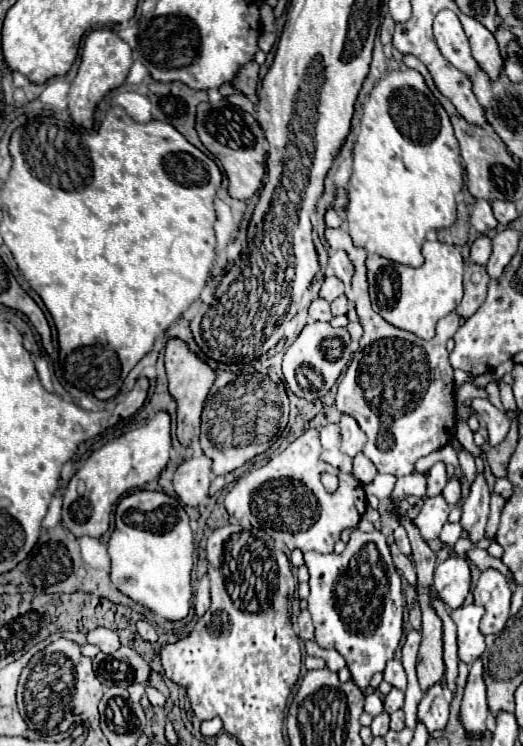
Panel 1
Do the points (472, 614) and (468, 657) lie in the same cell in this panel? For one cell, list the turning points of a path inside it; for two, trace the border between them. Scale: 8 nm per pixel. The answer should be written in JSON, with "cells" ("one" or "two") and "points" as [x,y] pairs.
{"cells":"one","points":[[465,621],[473,634]]}

